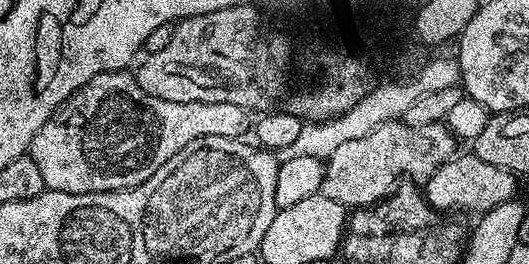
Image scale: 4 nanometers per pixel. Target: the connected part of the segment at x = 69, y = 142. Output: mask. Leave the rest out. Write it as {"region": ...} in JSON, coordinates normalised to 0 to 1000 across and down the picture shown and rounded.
{"region":[[[244,261],[206,265],[189,273],[189,288],[174,288],[166,318],[142,341],[140,360],[112,402],[110,420],[64,504],[53,591],[68,606],[68,636],[76,636],[89,720],[130,735],[240,720],[284,678],[304,629],[333,591],[333,576],[340,576],[340,561],[348,561],[348,545],[363,545],[363,530],[378,530],[386,515],[457,523],[463,492],[476,477],[473,447],[469,420],[446,394],[335,386],[280,364]]]}

